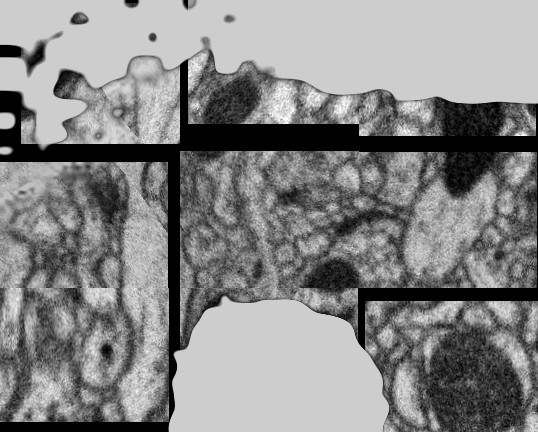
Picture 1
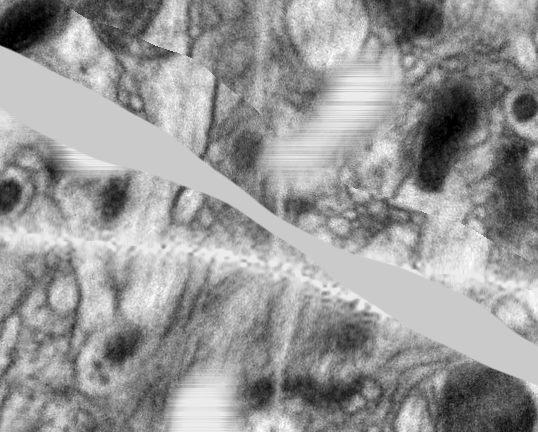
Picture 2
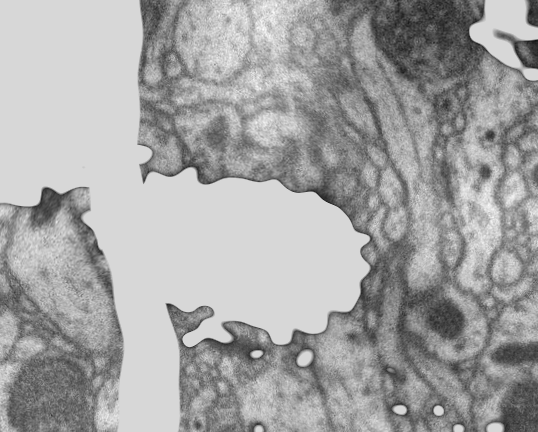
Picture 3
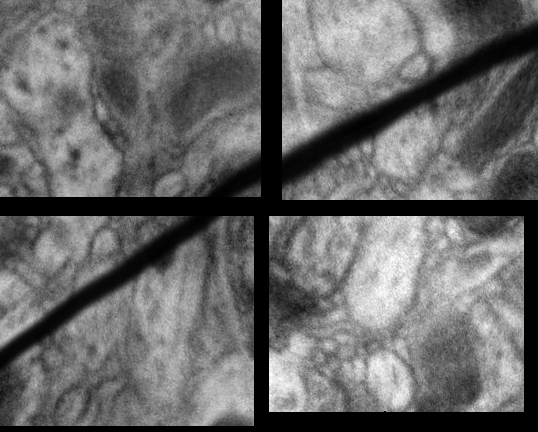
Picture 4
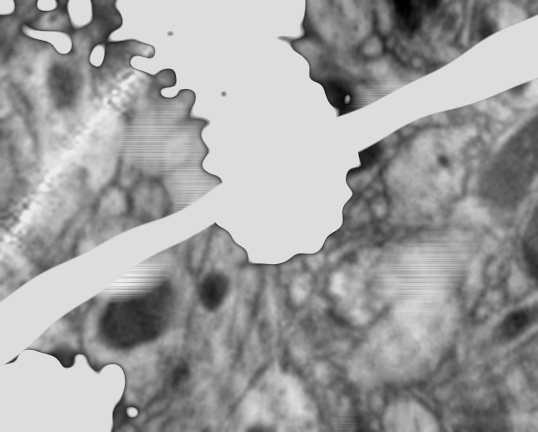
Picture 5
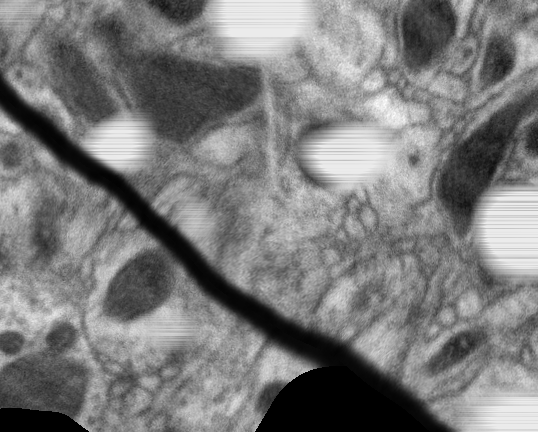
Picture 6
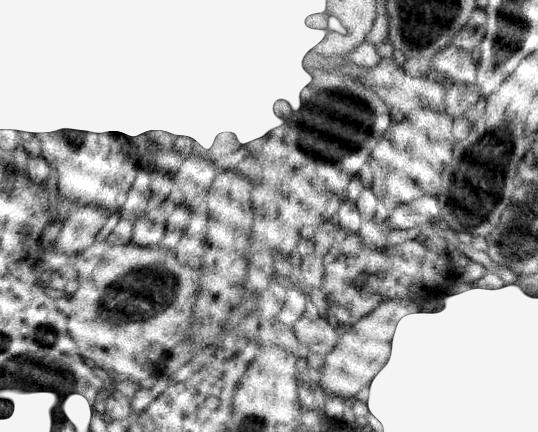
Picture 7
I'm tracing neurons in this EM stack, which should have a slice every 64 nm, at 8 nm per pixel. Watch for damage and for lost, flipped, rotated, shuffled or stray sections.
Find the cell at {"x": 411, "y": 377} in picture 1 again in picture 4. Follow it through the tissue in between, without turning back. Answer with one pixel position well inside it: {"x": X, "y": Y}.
{"x": 393, "y": 382}

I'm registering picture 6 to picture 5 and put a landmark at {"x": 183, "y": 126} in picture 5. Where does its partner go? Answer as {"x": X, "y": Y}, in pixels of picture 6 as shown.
{"x": 182, "y": 174}

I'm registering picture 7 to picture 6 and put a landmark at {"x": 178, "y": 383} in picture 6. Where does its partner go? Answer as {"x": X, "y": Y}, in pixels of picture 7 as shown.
{"x": 154, "y": 394}

